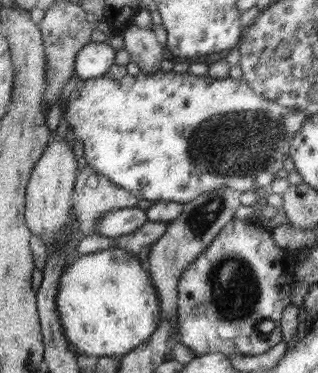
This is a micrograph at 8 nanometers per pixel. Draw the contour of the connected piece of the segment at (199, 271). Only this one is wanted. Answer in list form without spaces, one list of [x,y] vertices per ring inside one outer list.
[[[234,218],[179,276],[177,339],[195,355],[259,355],[269,351],[283,339],[281,317],[290,304],[291,283],[296,269],[295,252],[277,244],[269,229]]]

